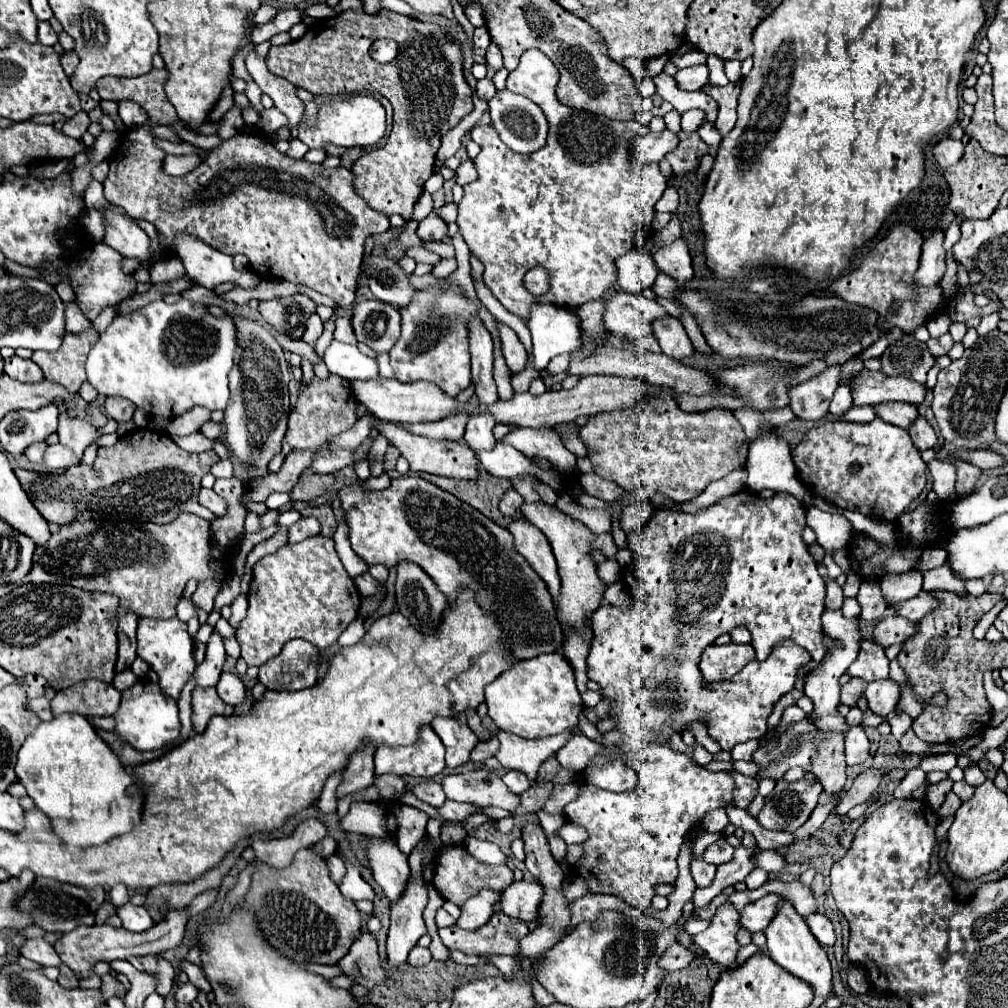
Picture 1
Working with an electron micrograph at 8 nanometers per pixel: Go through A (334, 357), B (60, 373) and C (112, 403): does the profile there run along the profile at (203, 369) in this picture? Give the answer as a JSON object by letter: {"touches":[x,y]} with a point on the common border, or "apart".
{"A":"apart","B":{"touches":[87,357]},"C":{"touches":[124,397]}}

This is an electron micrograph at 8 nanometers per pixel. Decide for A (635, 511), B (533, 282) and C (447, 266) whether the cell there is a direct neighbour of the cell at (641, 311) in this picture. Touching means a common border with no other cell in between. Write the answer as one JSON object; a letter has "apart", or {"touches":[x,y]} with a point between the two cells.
{"A":"apart","B":"apart","C":"apart"}

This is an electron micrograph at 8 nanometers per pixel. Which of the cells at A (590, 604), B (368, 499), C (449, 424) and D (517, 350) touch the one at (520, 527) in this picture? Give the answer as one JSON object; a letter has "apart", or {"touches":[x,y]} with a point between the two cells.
{"A":{"touches":[552,553]},"B":{"touches":[531,566]},"C":"apart","D":"apart"}

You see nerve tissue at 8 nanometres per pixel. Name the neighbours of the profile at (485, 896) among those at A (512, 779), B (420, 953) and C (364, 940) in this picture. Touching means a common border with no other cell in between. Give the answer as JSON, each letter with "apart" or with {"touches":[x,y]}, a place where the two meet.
{"A":"apart","B":"apart","C":"apart"}

